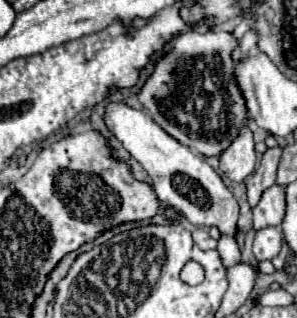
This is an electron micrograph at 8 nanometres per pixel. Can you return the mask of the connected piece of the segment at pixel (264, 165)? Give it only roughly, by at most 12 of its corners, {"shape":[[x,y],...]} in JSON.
{"shape":[[269,148],[247,178],[247,198],[257,206],[275,184],[281,148]]}

